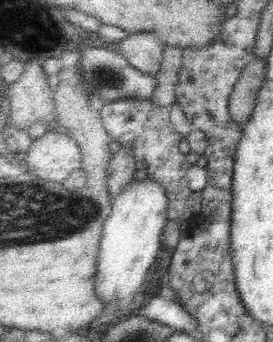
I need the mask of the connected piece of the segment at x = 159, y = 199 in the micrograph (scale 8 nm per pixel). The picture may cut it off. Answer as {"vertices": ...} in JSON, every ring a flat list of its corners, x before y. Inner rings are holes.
{"vertices":[[133,177,124,191,112,201,112,211,105,219,100,237,94,292,104,303,115,303,119,307,117,317,140,304,135,299,135,293,141,288,149,269,154,266,155,257,164,251,162,233,167,221,168,201,165,189,161,188,161,184,149,180,149,177,141,181,135,181]]}

